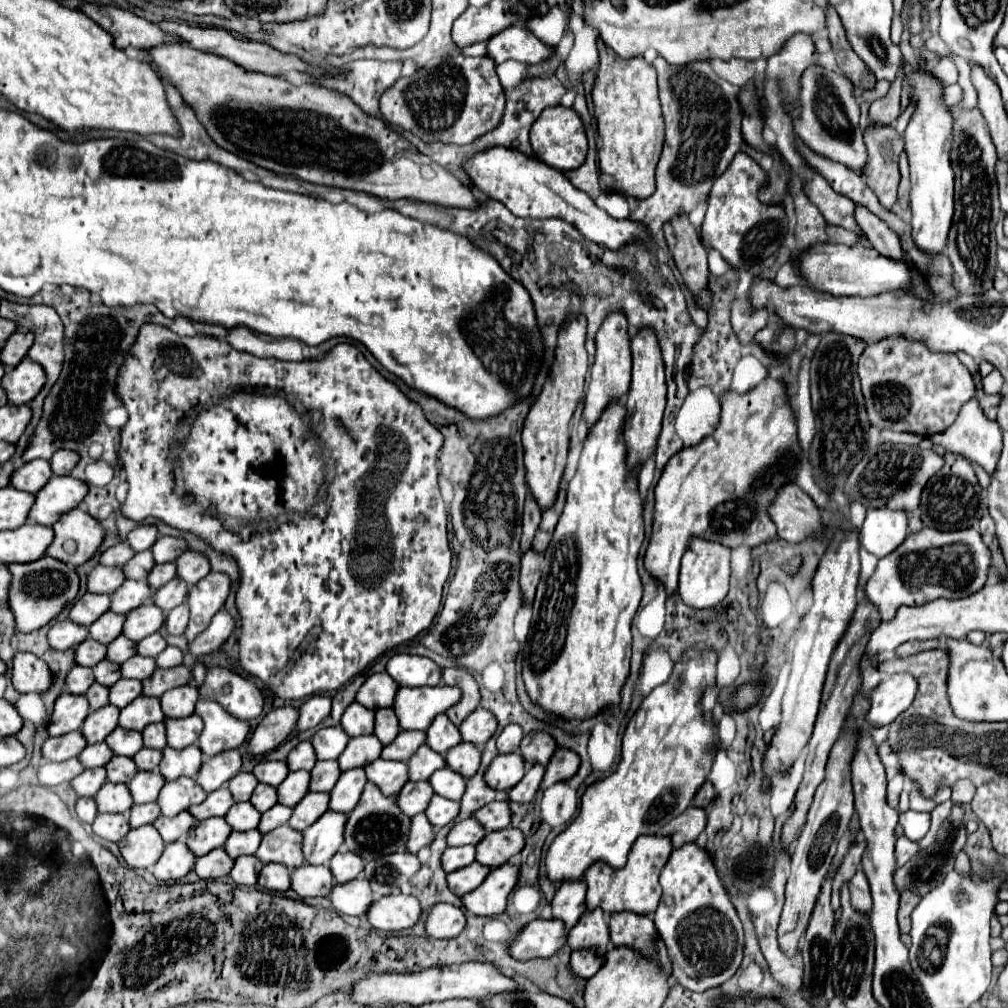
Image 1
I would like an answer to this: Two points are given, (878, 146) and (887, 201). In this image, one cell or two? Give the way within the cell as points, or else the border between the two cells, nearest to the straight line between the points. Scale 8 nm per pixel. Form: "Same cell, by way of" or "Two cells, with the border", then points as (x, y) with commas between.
Same cell, by way of (888, 161), (892, 193)

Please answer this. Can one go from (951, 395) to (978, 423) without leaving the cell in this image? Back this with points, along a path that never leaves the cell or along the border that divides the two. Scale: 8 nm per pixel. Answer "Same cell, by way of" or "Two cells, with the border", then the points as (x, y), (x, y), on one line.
Two cells, with the border (930, 438), (933, 435), (946, 431), (957, 419), (961, 407), (969, 399), (972, 399), (972, 396), (977, 391)

